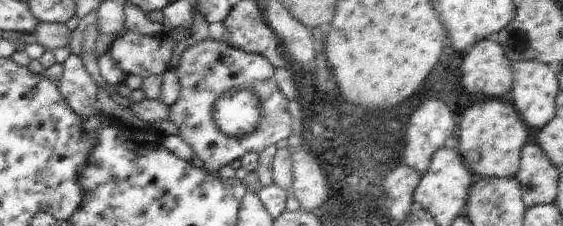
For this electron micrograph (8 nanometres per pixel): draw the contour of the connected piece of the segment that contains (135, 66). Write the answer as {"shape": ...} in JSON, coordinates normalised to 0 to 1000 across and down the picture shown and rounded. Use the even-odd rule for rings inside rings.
{"shape":[[[227,133],[199,186],[192,230],[224,336],[242,327],[249,345],[259,345],[266,327],[288,336],[302,301],[298,274],[309,204],[313,177],[295,142],[259,159]]]}

